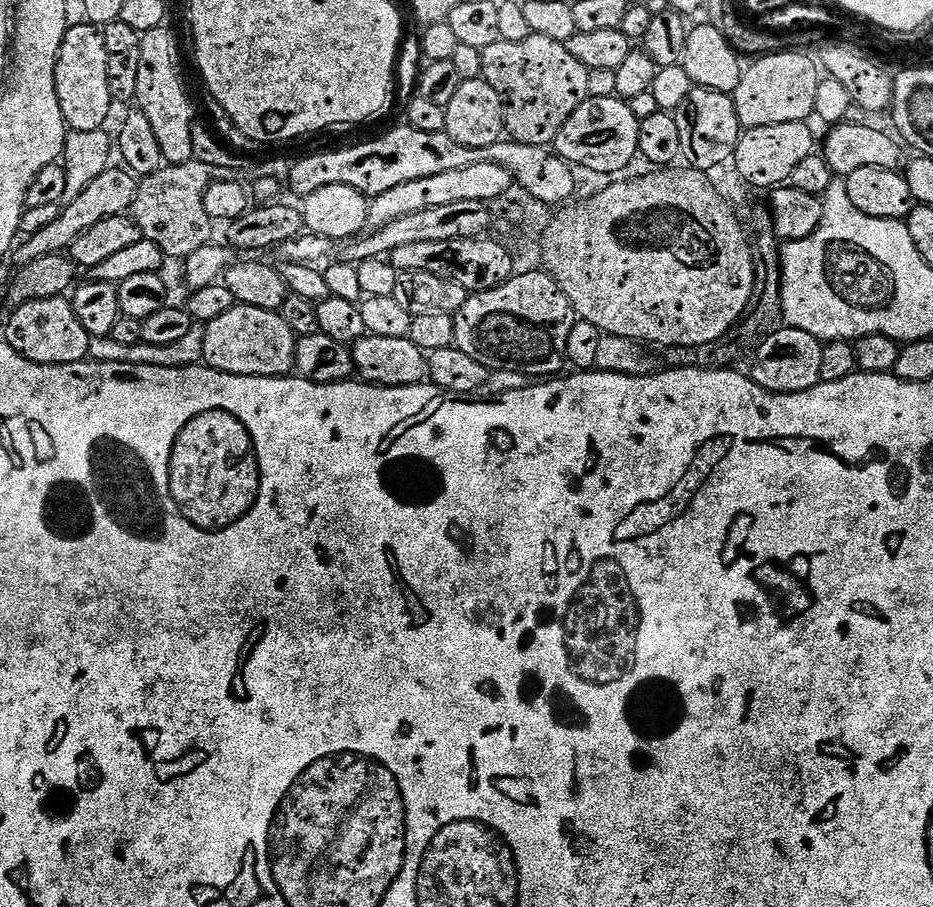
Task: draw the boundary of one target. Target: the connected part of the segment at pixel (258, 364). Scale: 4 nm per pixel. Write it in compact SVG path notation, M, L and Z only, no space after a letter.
M237 302L203 327L207 367L239 376L286 376L295 369L298 333L279 311Z

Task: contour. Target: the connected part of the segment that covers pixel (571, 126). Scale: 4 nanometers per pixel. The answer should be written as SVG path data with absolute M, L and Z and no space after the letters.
M609 94L609 96L596 96L593 95L591 98L585 100L582 106L578 106L578 110L574 110L574 114L570 114L570 118L560 127L560 133L556 135L554 141L554 151L556 155L561 156L563 160L568 161L569 164L573 166L579 166L581 164L584 168L589 168L592 172L616 172L612 174L620 174L623 168L628 168L632 164L632 159L637 159L638 153L640 151L640 121L641 117L636 116L636 112L631 108L629 101L627 99L621 98L615 94Z

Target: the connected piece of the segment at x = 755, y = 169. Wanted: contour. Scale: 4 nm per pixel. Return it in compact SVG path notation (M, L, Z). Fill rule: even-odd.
M795 120L741 131L734 157L734 165L736 164L737 170L740 171L741 178L746 183L765 190L787 185L795 177L803 159L817 151L818 136L816 140L810 125L811 123Z

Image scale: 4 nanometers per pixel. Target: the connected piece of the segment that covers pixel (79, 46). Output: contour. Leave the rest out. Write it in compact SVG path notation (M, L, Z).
M91 22L73 23L60 46L56 58L56 89L62 106L64 123L69 129L94 131L108 123L114 101L108 81L108 54L103 31Z

